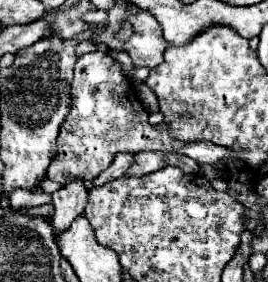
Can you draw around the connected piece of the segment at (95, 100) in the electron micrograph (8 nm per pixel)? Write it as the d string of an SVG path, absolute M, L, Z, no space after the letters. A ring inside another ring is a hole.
M90 52L78 58L74 68L74 80L70 84L70 112L60 126L58 134L58 158L54 158L54 166L50 166L48 178L60 182L62 186L72 180L92 180L102 170L106 170L118 152L142 152L142 150L160 150L160 152L176 152L184 154L198 164L214 164L224 156L234 156L230 150L222 150L220 146L210 146L210 142L178 142L170 138L166 124L150 126L148 112L138 102L138 96L124 76L120 62L116 62L106 52Z

